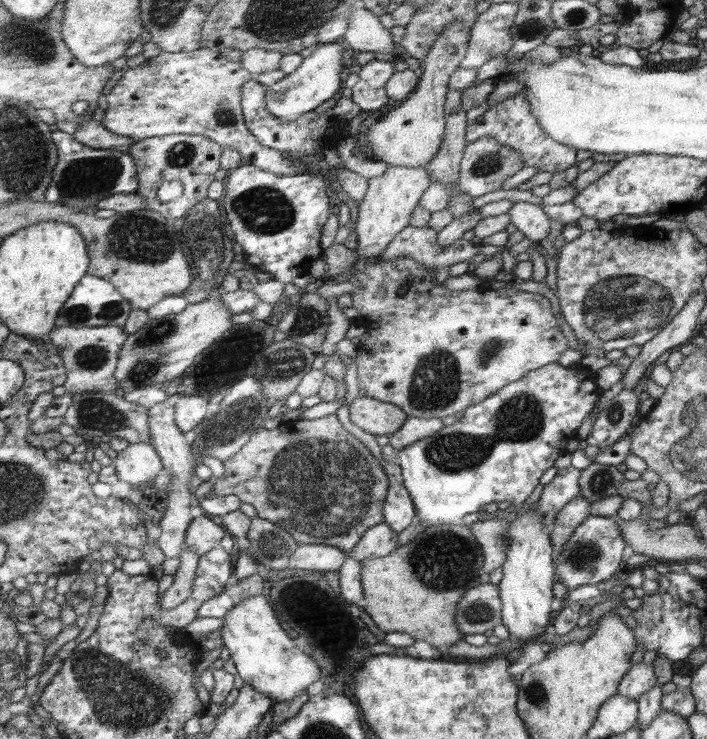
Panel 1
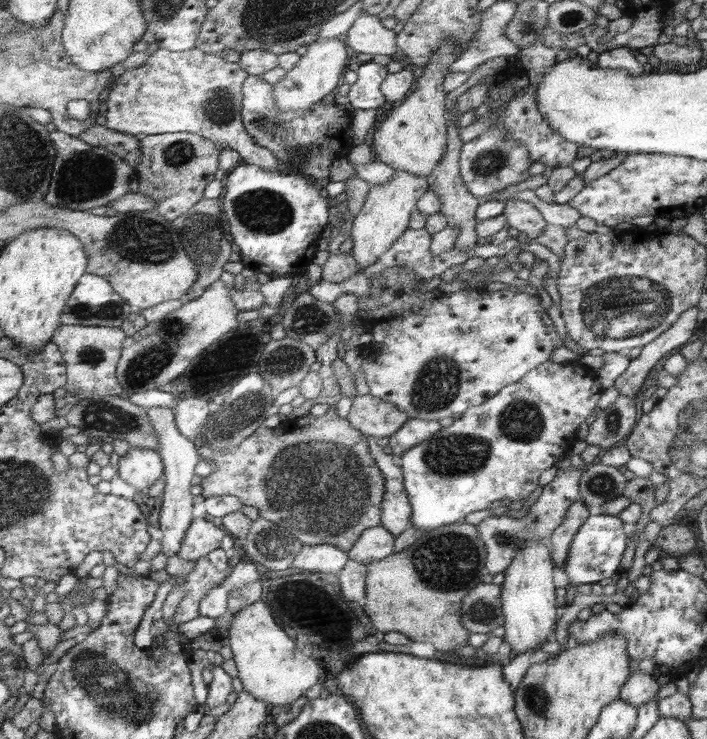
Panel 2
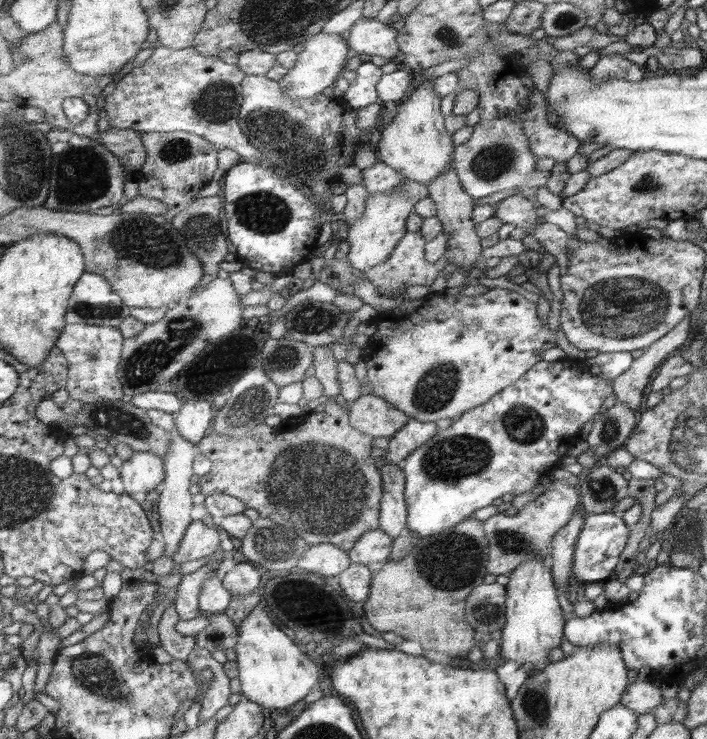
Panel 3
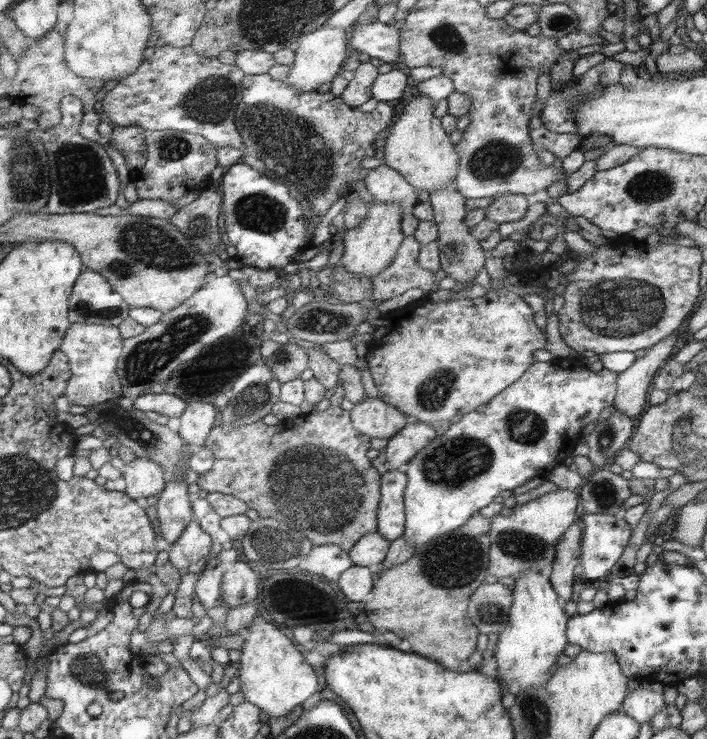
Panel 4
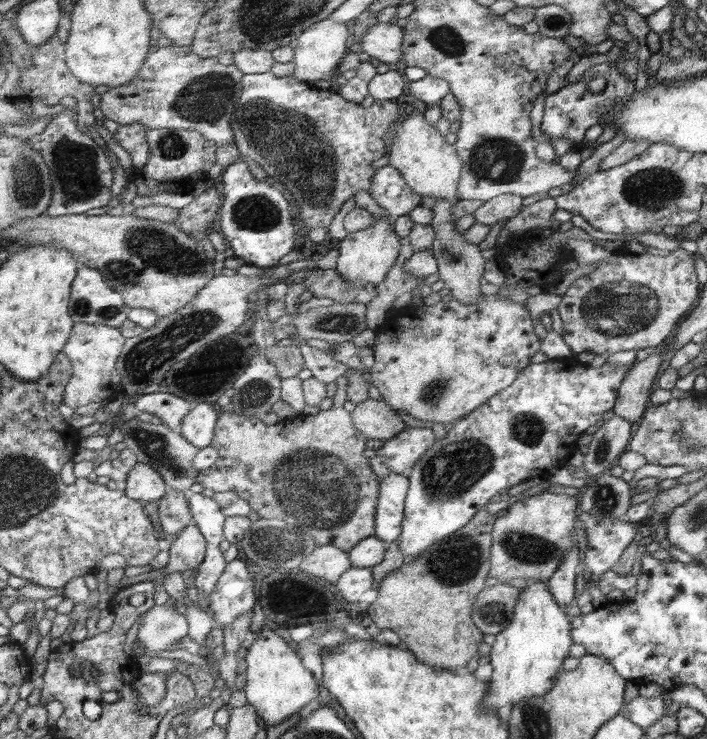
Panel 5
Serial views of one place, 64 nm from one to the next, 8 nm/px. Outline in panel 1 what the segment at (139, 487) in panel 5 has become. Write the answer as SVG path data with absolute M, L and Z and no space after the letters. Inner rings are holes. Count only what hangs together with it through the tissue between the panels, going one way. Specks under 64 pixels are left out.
M151 442L130 444L117 454L113 466L116 474L132 487L154 481L163 468L160 455Z

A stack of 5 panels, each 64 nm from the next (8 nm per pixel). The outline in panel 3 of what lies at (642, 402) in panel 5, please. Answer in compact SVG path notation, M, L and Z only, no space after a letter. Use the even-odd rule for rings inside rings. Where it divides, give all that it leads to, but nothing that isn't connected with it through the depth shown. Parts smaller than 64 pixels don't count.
M686 316L686 319L678 323L668 335L643 349L642 355L633 360L630 368L612 381L613 394L617 401L626 403L634 412L640 408L650 375L668 359L668 354L672 354L682 344L687 345L690 342L690 326L690 316Z

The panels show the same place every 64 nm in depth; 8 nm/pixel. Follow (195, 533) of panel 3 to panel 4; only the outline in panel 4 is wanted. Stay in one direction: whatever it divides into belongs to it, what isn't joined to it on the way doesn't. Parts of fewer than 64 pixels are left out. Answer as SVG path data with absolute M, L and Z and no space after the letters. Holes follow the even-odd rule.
M190 521L180 538L168 549L169 560L178 570L188 568L190 564L206 559L212 550L212 537L198 522Z

